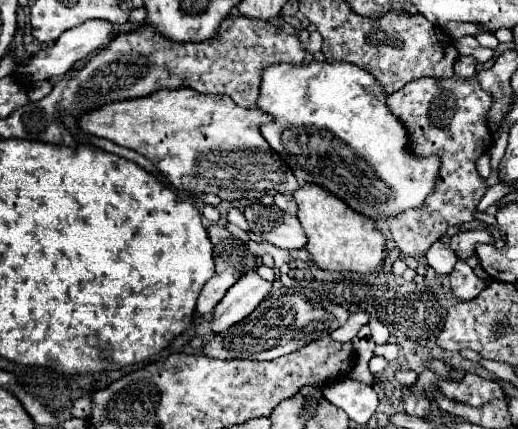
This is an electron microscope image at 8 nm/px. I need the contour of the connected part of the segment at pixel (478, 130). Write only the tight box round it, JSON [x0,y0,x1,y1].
[386,76,494,258]

